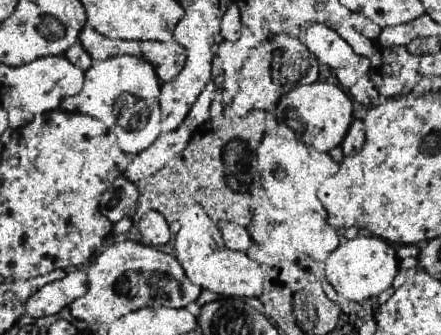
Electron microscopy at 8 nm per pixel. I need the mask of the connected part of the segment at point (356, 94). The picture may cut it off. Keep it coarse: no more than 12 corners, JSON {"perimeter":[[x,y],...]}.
{"perimeter":[[359,76],[349,88],[354,102],[370,105],[379,97],[367,76]]}

